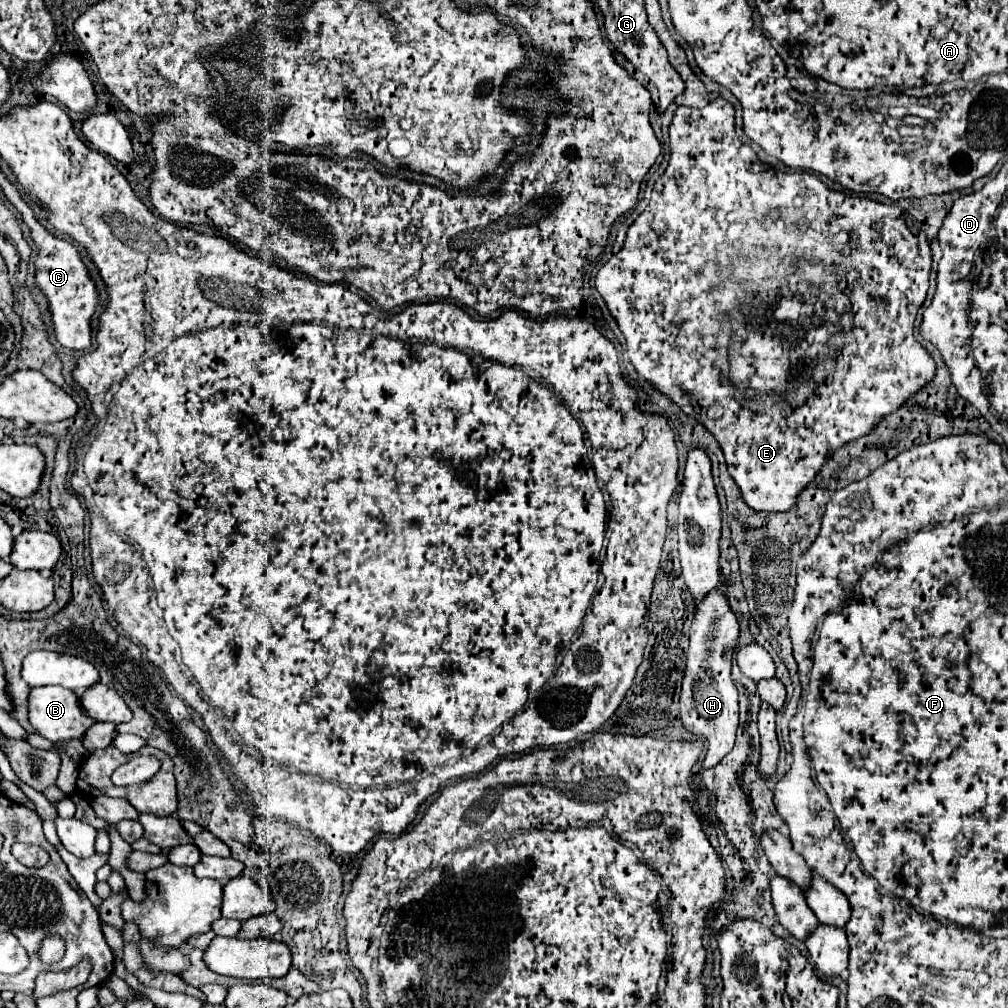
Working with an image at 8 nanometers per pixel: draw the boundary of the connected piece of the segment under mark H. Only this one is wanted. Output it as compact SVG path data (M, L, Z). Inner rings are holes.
M723 579L713 589L711 597L703 597L701 605L695 605L695 617L689 633L689 651L687 651L687 667L683 677L681 691L681 721L685 729L703 737L707 743L707 753L703 759L703 769L717 765L735 743L735 731L739 725L739 695L731 681L731 659L733 651L739 643L739 621L729 607L723 589L731 583Z

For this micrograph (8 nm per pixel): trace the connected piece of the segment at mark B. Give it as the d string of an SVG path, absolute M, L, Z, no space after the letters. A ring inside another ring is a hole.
M33 687L29 691L29 721L39 735L49 741L67 741L67 739L81 739L83 733L95 723L91 717L85 717L79 699L73 691L65 687Z

